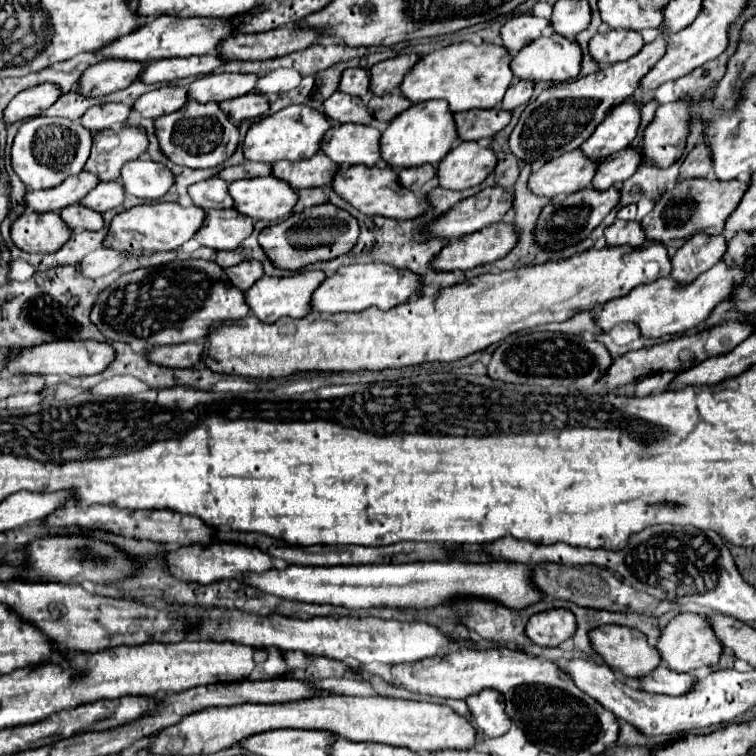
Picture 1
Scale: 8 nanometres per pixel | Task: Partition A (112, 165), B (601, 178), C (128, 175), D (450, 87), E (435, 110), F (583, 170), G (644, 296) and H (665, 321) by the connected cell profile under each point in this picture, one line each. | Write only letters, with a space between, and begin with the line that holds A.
A
B
C
D
E
F
G H

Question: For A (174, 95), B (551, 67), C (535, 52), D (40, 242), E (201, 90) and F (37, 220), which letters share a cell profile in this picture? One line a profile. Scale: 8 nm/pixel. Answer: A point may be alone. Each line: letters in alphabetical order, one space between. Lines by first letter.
A
B C
D F
E

